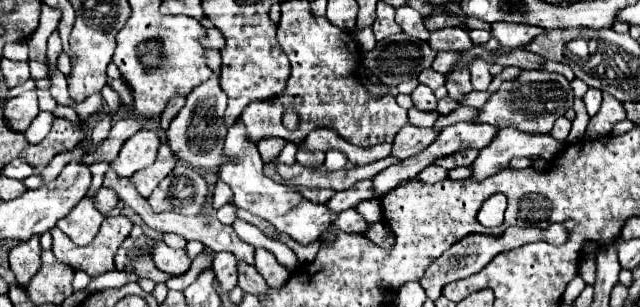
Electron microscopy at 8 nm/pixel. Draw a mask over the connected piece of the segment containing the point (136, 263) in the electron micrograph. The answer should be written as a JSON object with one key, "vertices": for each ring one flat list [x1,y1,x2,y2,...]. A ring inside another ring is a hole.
{"vertices":[[147,236,127,238,115,254,115,268,123,272,135,272,141,278,151,278,155,284,167,282,169,274,155,268,151,254,147,252,147,244,151,244,151,238]]}

